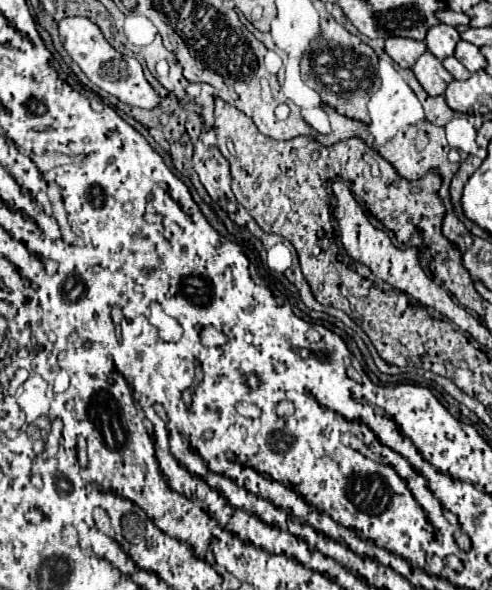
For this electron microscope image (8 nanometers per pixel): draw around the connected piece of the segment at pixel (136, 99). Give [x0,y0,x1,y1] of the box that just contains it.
[59,17,161,109]

